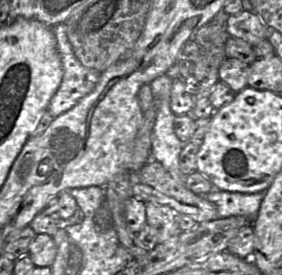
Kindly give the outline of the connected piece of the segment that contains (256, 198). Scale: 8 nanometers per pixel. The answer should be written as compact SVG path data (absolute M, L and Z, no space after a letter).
M214 189L202 196L216 206L220 218L244 216L252 225L265 194L266 190L248 194Z

